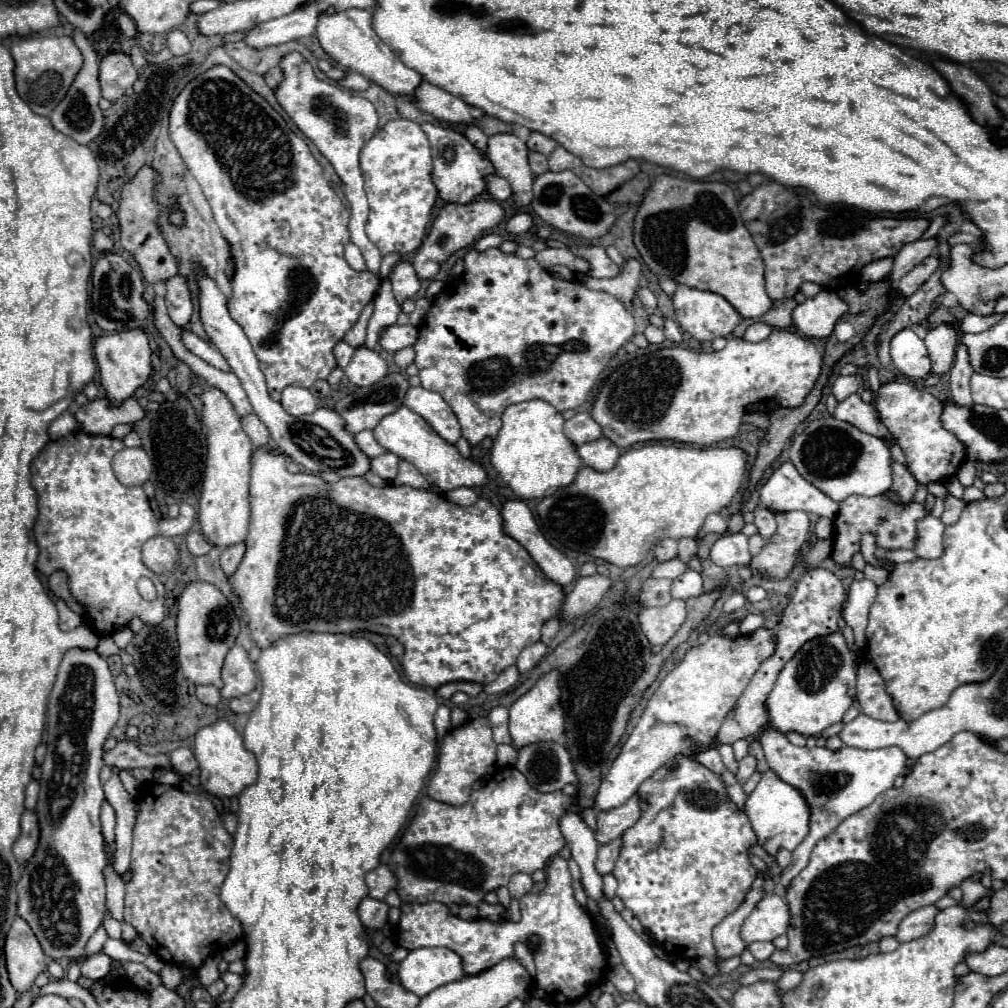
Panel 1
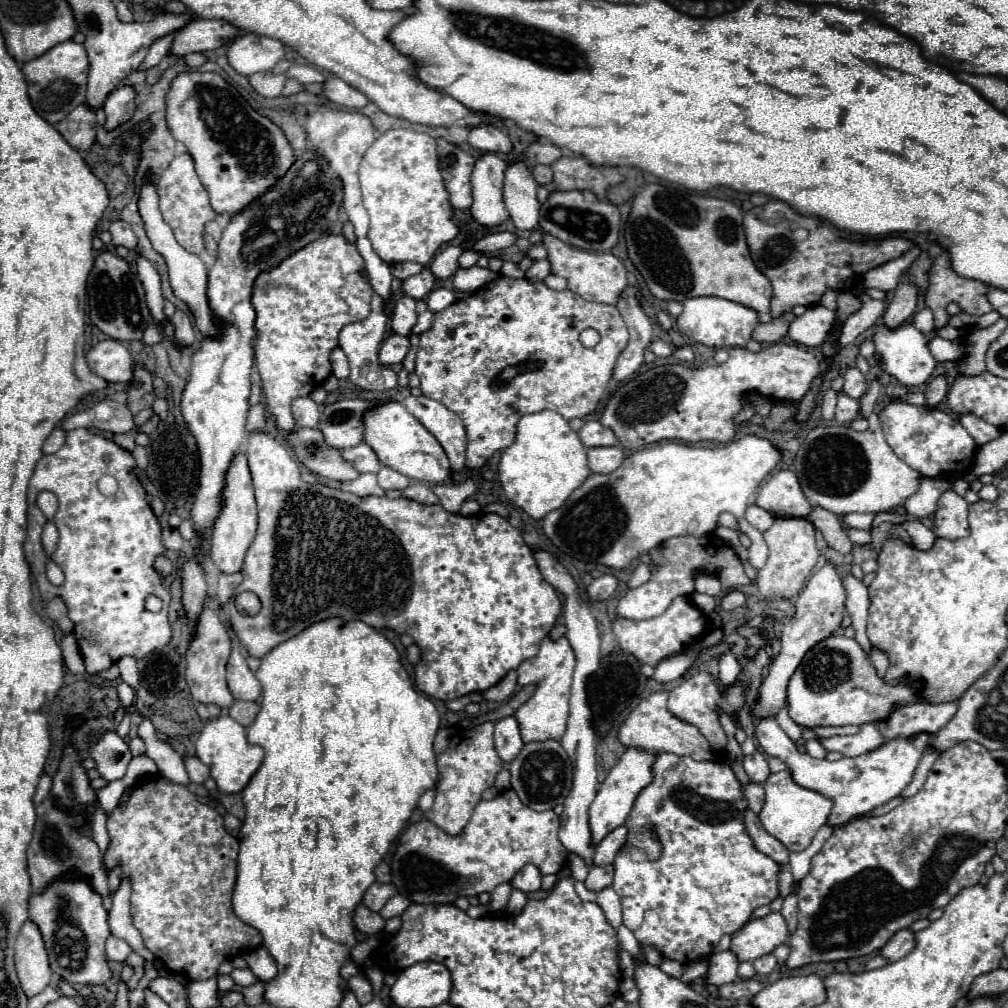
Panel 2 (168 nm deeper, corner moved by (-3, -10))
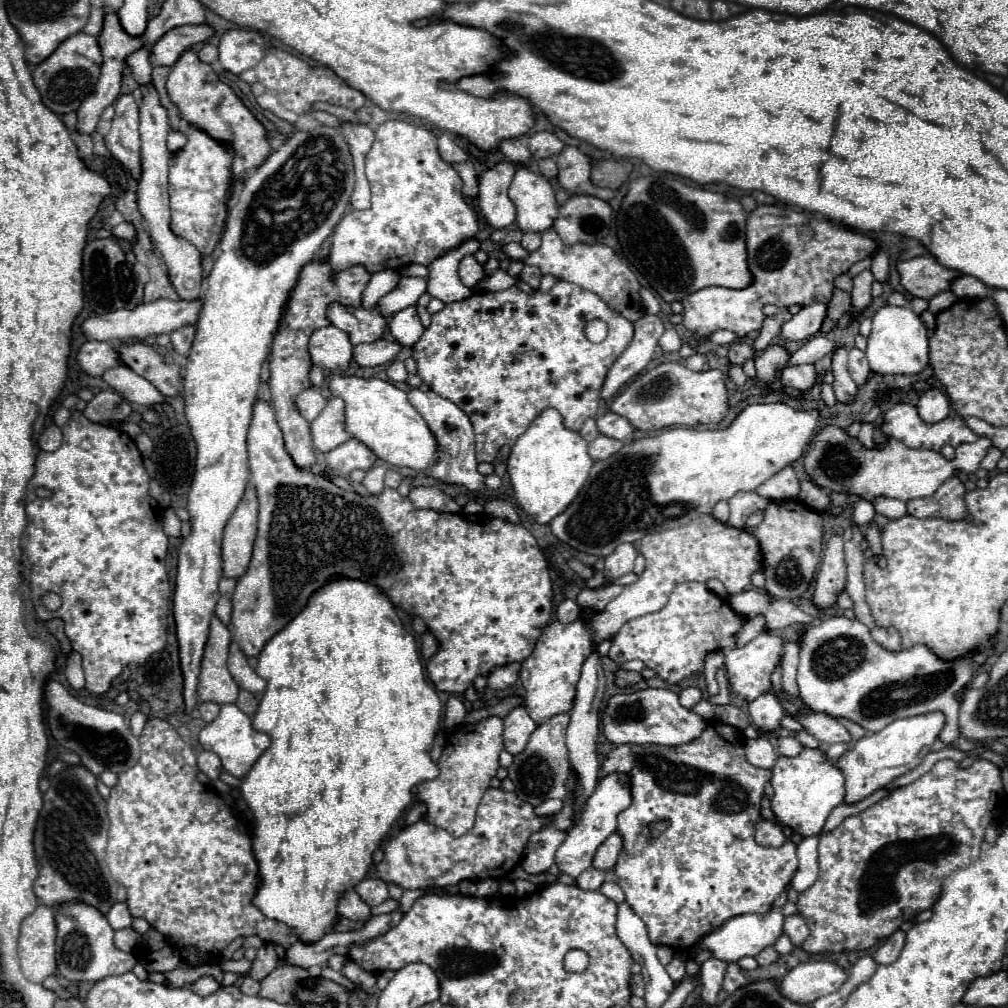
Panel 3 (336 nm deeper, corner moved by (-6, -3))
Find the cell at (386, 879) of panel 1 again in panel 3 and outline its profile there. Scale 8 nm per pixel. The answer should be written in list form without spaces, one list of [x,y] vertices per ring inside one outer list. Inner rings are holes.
[[[365,878],[355,886],[355,892],[369,904],[369,906],[377,906],[381,902],[385,902],[389,898],[387,892],[387,882],[381,878]]]

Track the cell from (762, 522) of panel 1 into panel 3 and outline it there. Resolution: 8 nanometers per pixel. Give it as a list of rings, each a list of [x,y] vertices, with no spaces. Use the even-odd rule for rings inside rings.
[[[743,492],[737,494],[729,500],[729,508],[731,508],[731,516],[729,516],[729,526],[733,528],[743,528],[745,520],[757,512],[757,510],[767,510],[769,502],[765,498],[761,498],[757,492]]]

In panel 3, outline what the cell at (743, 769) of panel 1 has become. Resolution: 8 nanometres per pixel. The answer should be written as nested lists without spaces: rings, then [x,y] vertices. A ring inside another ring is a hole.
[[[757,738],[757,740],[747,740],[745,742],[745,754],[747,760],[757,766],[757,768],[765,768],[771,770],[775,760],[777,760],[777,752],[773,748],[773,744],[767,738]]]

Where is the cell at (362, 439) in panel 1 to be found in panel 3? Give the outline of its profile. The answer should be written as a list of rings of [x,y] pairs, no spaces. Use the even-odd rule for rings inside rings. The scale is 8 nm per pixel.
[[[351,438],[333,452],[327,452],[325,460],[333,474],[347,478],[351,470],[369,470],[377,462],[377,456],[363,442]]]

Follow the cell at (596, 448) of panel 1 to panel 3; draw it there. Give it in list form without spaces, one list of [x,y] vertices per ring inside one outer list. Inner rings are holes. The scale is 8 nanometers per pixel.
[[[597,436],[591,444],[589,444],[589,456],[597,462],[597,460],[607,460],[609,456],[613,456],[615,452],[619,452],[623,448],[623,442],[607,438],[607,436]]]

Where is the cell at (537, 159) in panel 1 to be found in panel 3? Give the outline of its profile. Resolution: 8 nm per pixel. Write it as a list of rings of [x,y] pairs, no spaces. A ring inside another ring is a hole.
[[[545,158],[539,162],[539,172],[545,176],[545,178],[555,178],[557,176],[557,164],[553,158]]]

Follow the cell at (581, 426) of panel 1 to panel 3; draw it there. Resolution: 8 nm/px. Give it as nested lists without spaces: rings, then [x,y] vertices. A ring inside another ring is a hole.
[[[607,412],[601,418],[597,418],[597,428],[603,436],[609,436],[621,442],[631,442],[635,436],[635,428],[623,416],[617,416],[613,412]]]

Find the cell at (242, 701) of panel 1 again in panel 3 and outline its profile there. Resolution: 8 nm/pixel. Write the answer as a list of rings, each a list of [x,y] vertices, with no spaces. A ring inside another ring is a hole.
[[[245,690],[239,692],[239,698],[237,698],[235,704],[237,704],[237,706],[239,706],[247,716],[253,716],[253,714],[257,712],[257,706],[259,706],[257,696],[251,694],[251,692],[245,692]]]

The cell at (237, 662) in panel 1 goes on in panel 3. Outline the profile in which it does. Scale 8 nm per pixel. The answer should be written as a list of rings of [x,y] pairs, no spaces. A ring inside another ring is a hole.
[[[235,640],[231,642],[231,648],[229,648],[229,672],[231,672],[233,680],[237,682],[237,686],[247,692],[257,694],[257,692],[263,692],[267,686],[267,682],[261,676],[257,676],[255,670],[247,664],[245,654],[241,652],[241,648]]]

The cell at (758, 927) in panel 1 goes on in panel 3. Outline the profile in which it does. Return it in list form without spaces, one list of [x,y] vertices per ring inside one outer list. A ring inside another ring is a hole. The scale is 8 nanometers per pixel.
[[[773,908],[767,914],[741,914],[741,916],[727,920],[725,924],[721,924],[721,928],[701,938],[697,948],[705,948],[713,952],[713,956],[719,960],[737,962],[743,956],[757,956],[763,948],[773,946],[781,934],[783,934],[783,914],[779,908]]]

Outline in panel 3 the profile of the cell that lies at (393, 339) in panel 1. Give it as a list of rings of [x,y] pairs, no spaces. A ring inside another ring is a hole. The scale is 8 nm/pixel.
[[[375,340],[371,344],[355,346],[353,358],[359,366],[379,366],[389,364],[395,360],[395,356],[401,352],[401,344],[395,340]]]

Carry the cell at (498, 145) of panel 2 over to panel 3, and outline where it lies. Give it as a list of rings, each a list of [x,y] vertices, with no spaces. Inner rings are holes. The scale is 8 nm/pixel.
[[[507,138],[499,142],[499,150],[511,160],[511,162],[519,162],[519,164],[527,164],[531,160],[527,146],[523,144],[523,140],[519,138]]]

